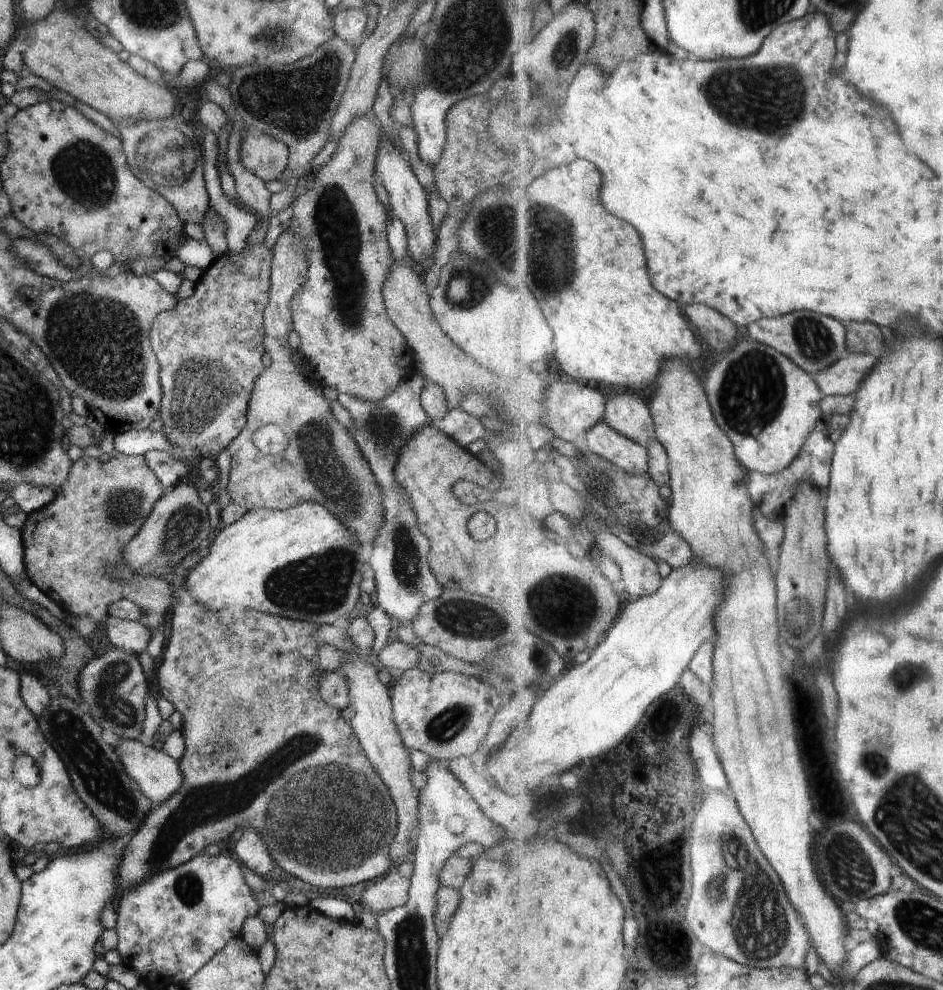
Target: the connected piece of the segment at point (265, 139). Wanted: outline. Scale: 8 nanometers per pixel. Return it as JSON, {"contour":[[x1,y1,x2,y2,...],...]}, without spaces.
{"contour":[[252,131,242,139,240,160,263,183,280,180,288,166,288,146,272,136,256,136]]}

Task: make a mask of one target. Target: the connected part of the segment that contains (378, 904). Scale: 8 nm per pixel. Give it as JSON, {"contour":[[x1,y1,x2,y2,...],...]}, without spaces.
{"contour":[[395,871,388,872,365,888,361,907,376,914,400,908,408,902,408,890,410,890,408,878,400,876]]}

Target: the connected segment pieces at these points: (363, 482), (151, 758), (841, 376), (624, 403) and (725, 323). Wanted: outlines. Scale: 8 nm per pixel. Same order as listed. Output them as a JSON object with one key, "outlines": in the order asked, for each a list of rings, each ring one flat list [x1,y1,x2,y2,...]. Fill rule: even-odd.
{"outlines":[[[288,227,272,251,269,299,263,312,263,341,272,363,256,379,244,430,227,446,231,460,224,492,228,492,232,503,240,504,246,511,254,508,286,510,300,502,322,504,354,534,354,542,370,544,384,524,382,490,353,435,332,415,330,401,315,391,307,376,292,361,288,346,288,335,293,330,290,300,304,286,308,268,302,246,304,242],[270,424,284,429,286,434,288,444,281,455,263,453,254,445,254,434]],[[120,738,113,749,118,758,120,758,122,766,124,766,124,772,138,784,140,792,147,796,150,802,158,804,168,800,170,794,174,794,180,788,180,784,184,782,180,766,178,766,179,761,170,758,170,756,154,744,146,744,143,740]],[[849,353,826,372,818,374,816,380,825,395,854,394,862,386,874,364,878,364,878,358,874,358,872,354]],[[636,394,610,396,606,421,612,430,647,447,658,439,657,423,650,407]],[[706,304,688,306,686,314,690,314,690,320,694,322,695,328,702,334,708,346,712,346,718,352,730,350,732,340,738,336,738,325,728,316]]]}

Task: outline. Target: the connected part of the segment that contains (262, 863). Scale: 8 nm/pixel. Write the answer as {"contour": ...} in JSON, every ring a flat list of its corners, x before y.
{"contour":[[243,830,242,837,234,844,234,854,244,869,251,870,263,879,275,865,256,830]]}

